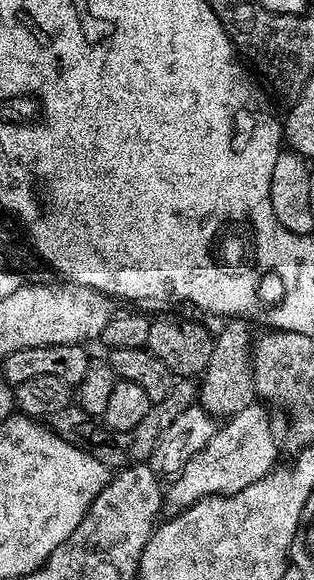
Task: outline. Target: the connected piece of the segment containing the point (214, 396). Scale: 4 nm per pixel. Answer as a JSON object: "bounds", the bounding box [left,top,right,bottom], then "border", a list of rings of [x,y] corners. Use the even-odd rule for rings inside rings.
{"bounds":[199,318,255,420],"border":[[[235,318],[224,323],[221,331],[216,331],[213,339],[211,361],[199,376],[199,405],[215,420],[234,418],[243,408],[254,405],[253,355],[251,347],[255,334],[249,331],[250,323],[243,318]]]}

